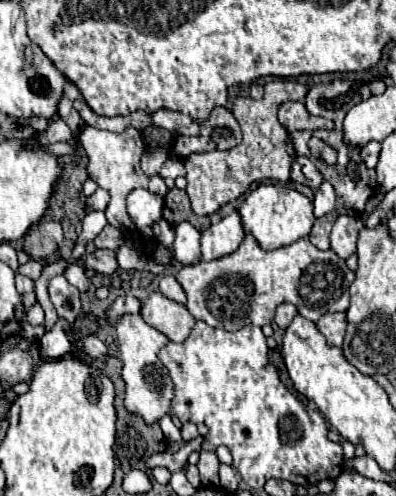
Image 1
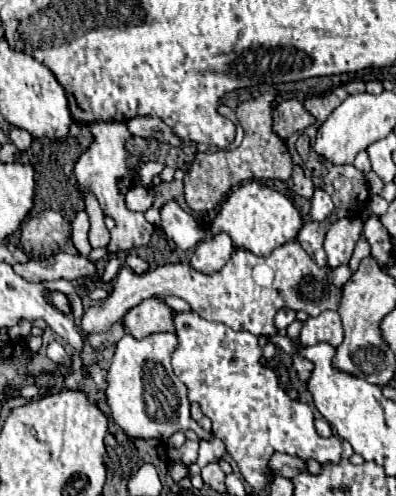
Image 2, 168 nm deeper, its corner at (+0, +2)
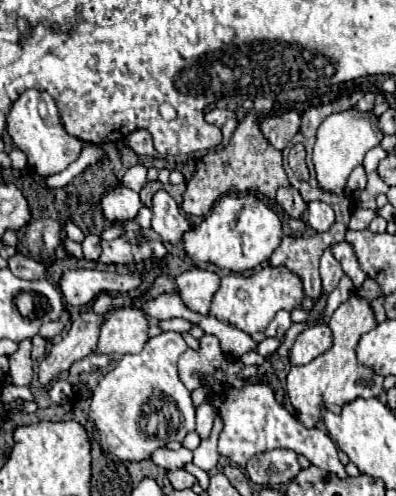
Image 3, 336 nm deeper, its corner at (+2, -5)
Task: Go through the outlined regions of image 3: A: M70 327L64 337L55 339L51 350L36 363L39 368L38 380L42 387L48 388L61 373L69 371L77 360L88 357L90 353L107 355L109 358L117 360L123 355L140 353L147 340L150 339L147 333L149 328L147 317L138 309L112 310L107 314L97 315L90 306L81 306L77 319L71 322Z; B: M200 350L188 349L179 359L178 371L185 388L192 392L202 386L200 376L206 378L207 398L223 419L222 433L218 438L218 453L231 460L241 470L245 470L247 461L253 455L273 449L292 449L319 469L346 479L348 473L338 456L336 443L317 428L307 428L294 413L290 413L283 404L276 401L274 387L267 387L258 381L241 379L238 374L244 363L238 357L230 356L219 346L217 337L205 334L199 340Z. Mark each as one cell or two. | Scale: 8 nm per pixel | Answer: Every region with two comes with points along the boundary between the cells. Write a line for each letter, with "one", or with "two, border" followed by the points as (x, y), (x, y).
A: two, border (106, 314), (97, 328), (96, 344), (93, 347), (94, 351)
B: one

